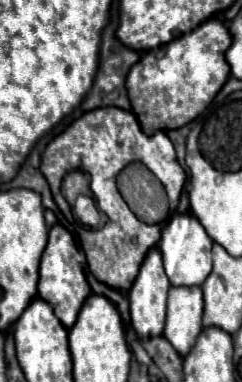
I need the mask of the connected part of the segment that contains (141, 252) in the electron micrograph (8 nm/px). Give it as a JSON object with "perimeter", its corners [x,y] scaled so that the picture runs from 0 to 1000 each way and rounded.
{"perimeter":[[[455,277],[455,283],[397,283],[380,293],[355,293],[331,304],[298,330],[281,330],[248,356],[231,356],[174,403],[165,450],[198,471],[223,529],[248,539],[248,482],[264,455],[298,445],[364,450],[380,461],[380,503],[397,513],[405,545],[446,565],[446,581],[405,597],[314,597],[322,634],[355,665],[364,702],[388,717],[397,733],[430,738],[455,754],[488,754],[496,764],[529,764],[570,723],[579,691],[620,649],[636,649],[661,628],[661,592],[595,586],[579,581],[529,545],[529,534],[504,524],[496,503],[479,497],[479,461],[488,450],[537,429],[537,424],[595,424],[636,450],[636,461],[669,466],[669,482],[694,503],[694,518],[711,529],[736,529],[752,487],[769,476],[769,450],[727,419],[727,398],[711,372],[678,346],[636,346],[628,356],[603,356],[579,340],[579,325],[562,304],[529,288]]]}

